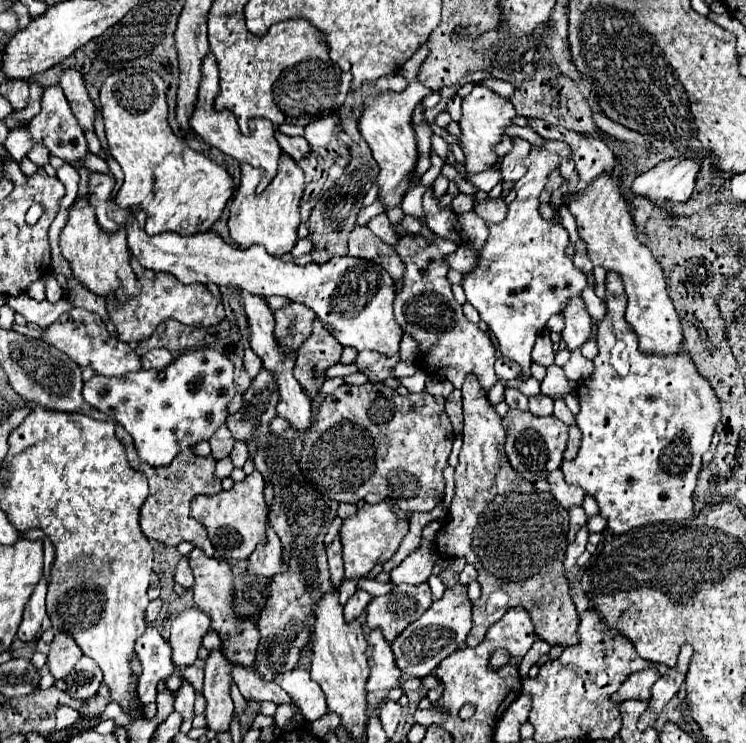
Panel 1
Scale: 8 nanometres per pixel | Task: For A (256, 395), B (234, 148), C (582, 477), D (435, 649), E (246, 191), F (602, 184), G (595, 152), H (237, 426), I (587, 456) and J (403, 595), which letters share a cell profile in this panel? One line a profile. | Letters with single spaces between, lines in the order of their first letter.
A H
B
C I
D
E
F
G
J

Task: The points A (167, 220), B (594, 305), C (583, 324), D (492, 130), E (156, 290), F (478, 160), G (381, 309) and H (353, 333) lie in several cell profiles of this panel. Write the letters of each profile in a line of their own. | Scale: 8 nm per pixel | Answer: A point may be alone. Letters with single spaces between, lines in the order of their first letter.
A
B
C
D F
E
G H

